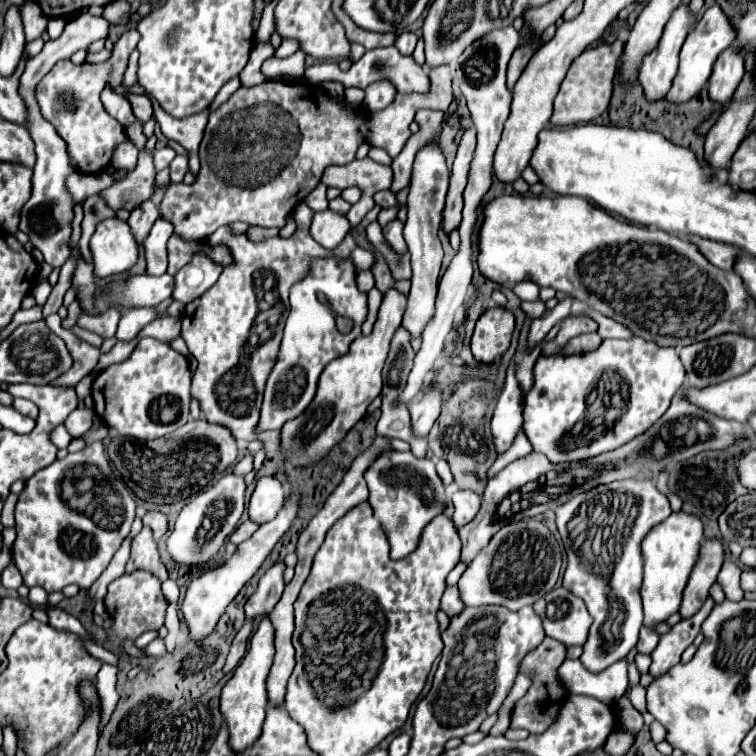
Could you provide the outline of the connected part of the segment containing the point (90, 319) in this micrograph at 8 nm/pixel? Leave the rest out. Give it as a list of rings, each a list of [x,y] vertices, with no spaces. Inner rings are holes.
[[[108,310],[108,314],[100,314],[100,316],[88,316],[82,314],[78,318],[78,326],[86,328],[102,338],[112,338],[116,334],[116,326],[120,320],[120,312],[118,310]]]

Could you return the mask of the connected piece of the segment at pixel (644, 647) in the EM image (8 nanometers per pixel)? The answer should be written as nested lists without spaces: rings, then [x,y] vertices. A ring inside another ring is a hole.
[[[642,626],[642,630],[640,630],[640,640],[638,640],[638,644],[636,644],[638,652],[650,654],[650,652],[656,648],[656,644],[658,644],[658,634],[656,634],[652,628]]]

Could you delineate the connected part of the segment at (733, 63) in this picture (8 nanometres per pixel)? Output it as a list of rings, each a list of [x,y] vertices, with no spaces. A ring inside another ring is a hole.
[[[728,46],[714,64],[712,76],[708,80],[708,98],[712,98],[712,102],[716,102],[718,106],[726,106],[742,76],[744,76],[742,54],[738,52],[736,46]]]

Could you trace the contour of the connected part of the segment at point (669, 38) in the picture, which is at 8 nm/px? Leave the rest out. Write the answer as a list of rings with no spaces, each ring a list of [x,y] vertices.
[[[678,6],[678,10],[668,20],[662,42],[658,48],[644,58],[644,66],[640,70],[640,86],[644,90],[646,100],[660,102],[666,98],[672,88],[674,76],[678,72],[678,54],[684,44],[684,38],[690,28],[690,10],[688,6]]]

